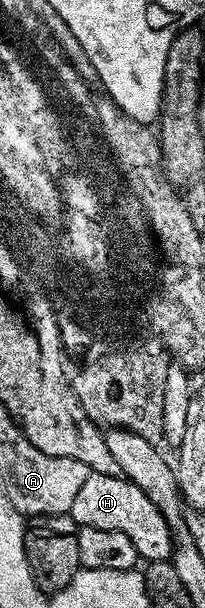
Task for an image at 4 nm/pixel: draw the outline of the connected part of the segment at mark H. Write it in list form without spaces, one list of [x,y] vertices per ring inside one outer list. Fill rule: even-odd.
[[[89,474],[86,483],[82,485],[77,496],[74,497],[74,506],[70,513],[72,521],[80,528],[97,528],[98,530],[118,530],[134,542],[140,560],[151,562],[153,560],[166,560],[171,557],[173,550],[172,532],[168,529],[166,518],[138,490],[138,486],[123,475]]]

